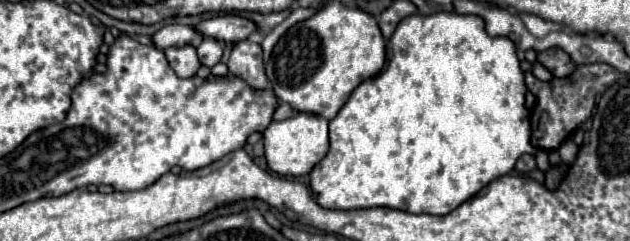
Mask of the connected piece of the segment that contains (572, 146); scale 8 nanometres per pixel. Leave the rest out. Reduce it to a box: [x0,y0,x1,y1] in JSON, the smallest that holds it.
[558,139,578,165]

